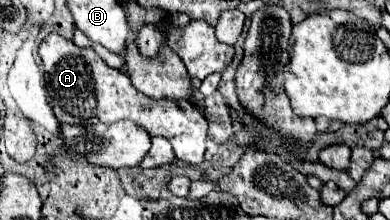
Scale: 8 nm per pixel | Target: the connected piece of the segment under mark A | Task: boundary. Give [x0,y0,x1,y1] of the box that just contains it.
[39,34,207,164]

